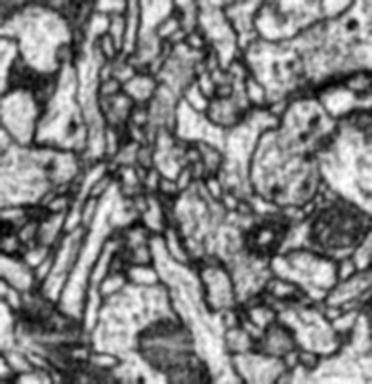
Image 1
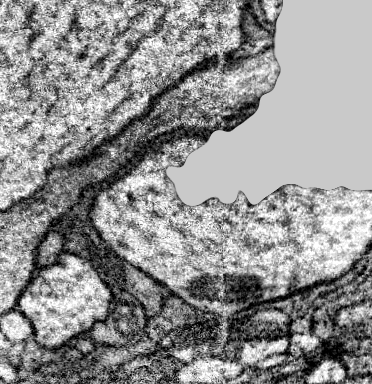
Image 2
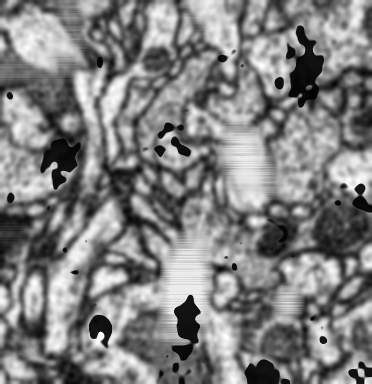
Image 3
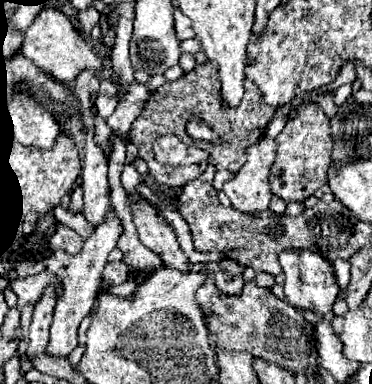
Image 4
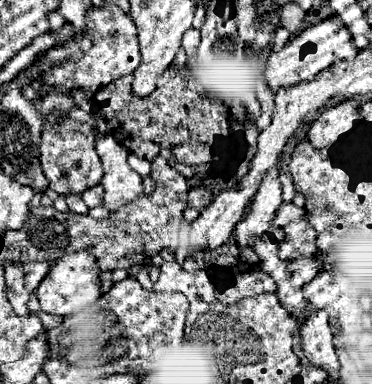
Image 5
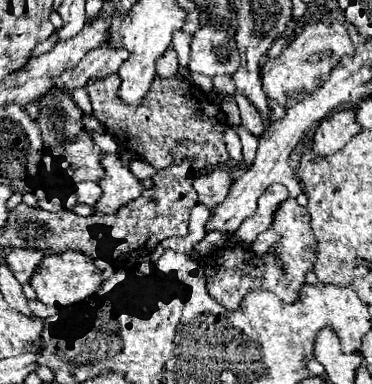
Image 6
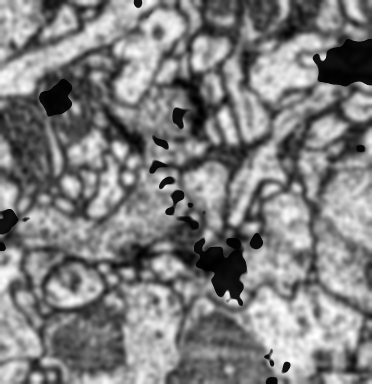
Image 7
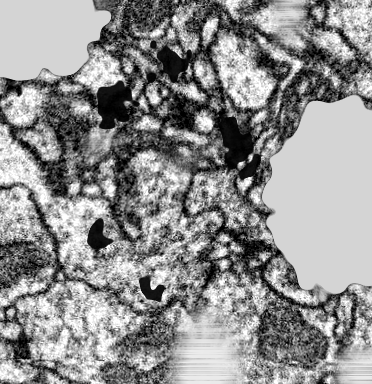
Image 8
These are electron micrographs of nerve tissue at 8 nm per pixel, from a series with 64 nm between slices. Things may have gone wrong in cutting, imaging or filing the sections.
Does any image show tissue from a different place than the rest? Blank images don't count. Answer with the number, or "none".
2

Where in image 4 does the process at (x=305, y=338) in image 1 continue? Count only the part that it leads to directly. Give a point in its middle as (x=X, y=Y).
(x=330, y=349)

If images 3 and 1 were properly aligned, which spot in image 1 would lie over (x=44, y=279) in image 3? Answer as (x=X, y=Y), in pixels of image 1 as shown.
(x=58, y=280)

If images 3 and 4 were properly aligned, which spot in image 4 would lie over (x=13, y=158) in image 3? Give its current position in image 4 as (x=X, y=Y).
(x=16, y=153)

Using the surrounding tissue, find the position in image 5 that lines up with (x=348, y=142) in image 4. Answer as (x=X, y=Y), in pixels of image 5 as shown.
(x=16, y=146)

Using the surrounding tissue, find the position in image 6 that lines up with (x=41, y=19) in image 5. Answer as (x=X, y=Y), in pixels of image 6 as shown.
(x=44, y=28)

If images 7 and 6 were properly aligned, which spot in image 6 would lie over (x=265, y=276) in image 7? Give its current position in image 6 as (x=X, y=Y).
(x=259, y=277)

